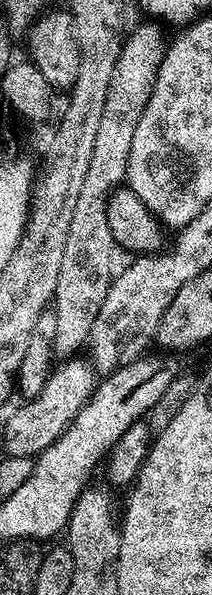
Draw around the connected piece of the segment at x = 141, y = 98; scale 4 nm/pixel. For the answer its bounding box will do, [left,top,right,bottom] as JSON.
[52,21,166,361]

